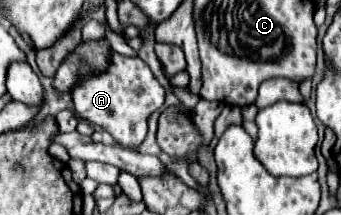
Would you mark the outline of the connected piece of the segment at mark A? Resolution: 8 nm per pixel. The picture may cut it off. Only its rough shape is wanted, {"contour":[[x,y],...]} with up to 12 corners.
{"contour":[[138,57],[84,71],[82,119],[136,151],[164,89]]}

